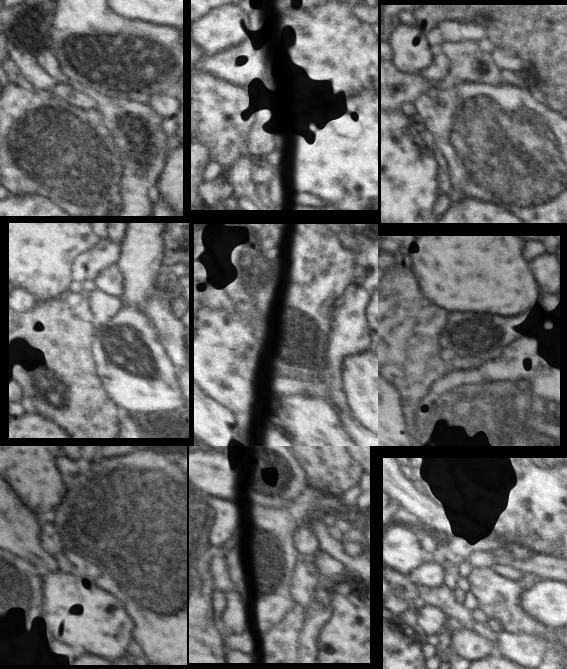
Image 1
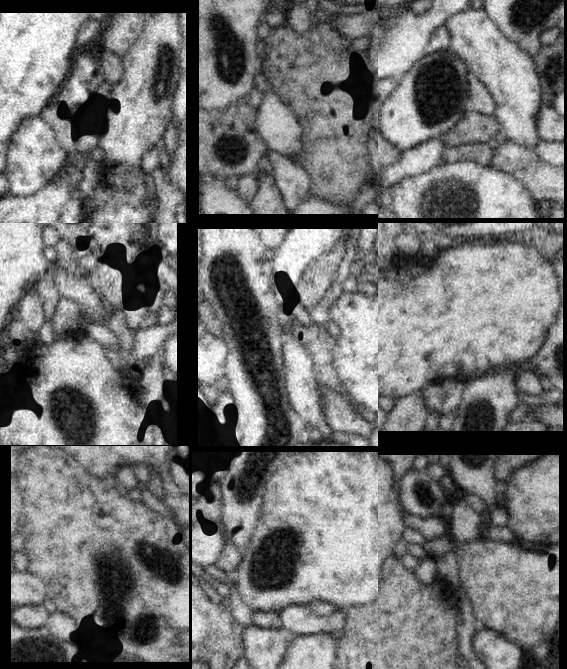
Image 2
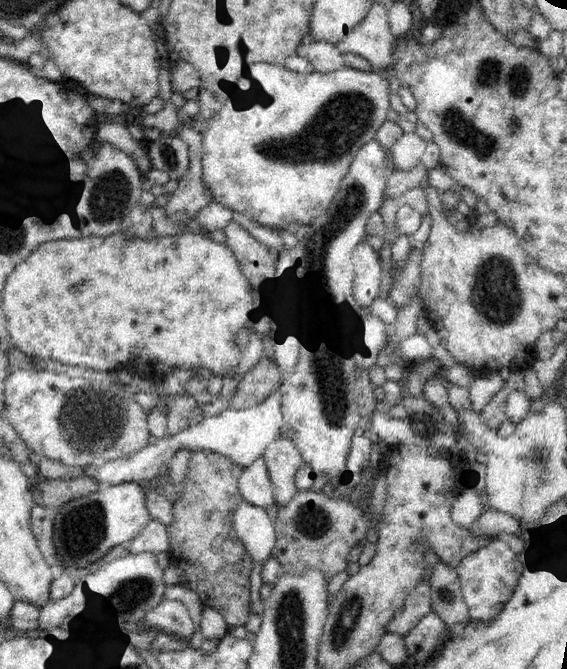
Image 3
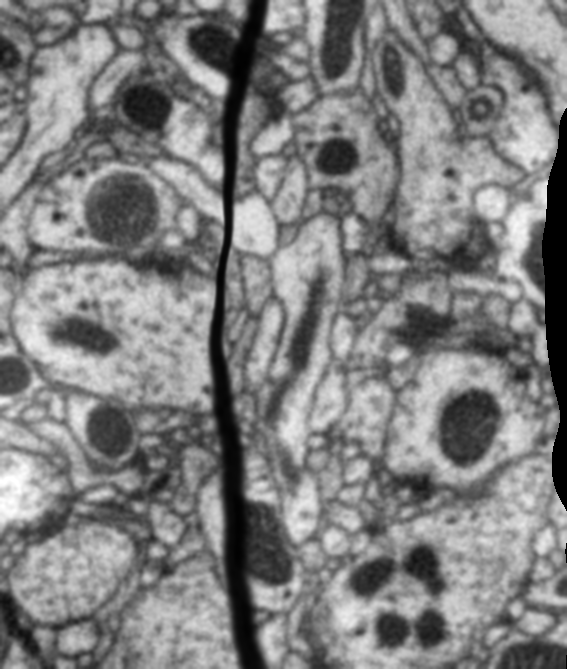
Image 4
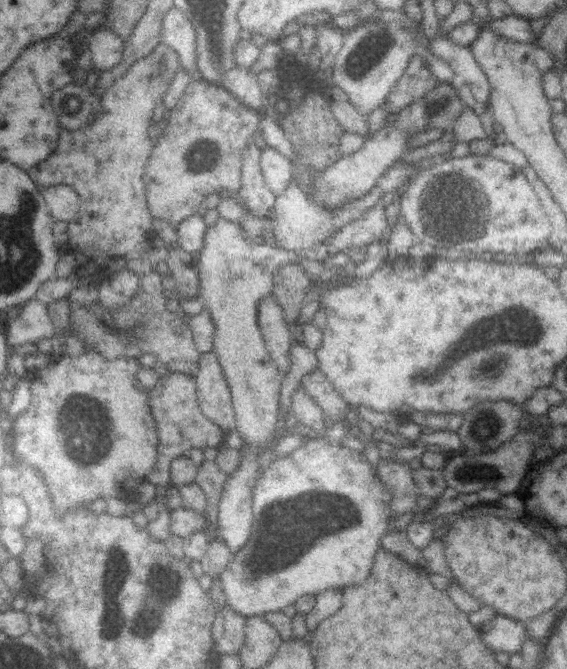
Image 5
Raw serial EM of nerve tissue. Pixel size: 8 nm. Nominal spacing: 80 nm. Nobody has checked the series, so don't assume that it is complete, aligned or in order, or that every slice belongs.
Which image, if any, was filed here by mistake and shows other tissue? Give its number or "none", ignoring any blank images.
1

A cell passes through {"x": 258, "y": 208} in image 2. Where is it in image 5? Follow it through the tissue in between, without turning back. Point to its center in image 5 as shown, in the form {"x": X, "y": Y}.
{"x": 259, "y": 200}

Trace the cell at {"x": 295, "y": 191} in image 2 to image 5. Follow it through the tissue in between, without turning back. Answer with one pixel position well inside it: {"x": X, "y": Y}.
{"x": 277, "y": 170}

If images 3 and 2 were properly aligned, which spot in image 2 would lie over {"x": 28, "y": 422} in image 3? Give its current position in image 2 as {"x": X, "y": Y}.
{"x": 511, "y": 189}

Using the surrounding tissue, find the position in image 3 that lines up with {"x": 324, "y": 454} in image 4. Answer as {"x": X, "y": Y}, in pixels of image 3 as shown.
{"x": 375, "y": 231}

